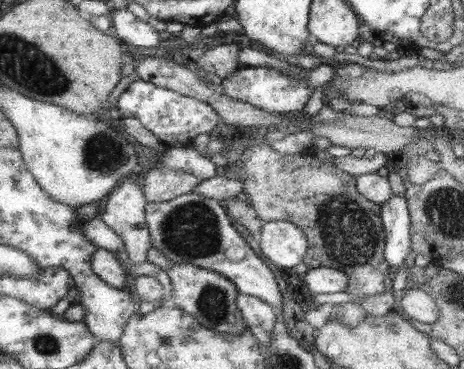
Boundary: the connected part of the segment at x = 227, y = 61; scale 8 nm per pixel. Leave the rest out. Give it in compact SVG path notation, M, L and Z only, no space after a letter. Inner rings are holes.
M233 43L207 48L198 59L201 72L207 76L216 74L224 80L227 75L246 66L239 58L240 50L241 47Z

